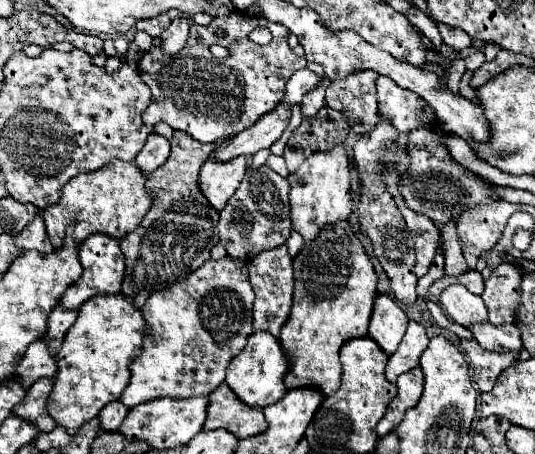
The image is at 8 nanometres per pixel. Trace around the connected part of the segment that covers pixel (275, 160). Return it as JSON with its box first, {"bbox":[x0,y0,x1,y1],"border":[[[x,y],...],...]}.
{"bbox":[266,154,290,178],"border":[[[272,154],[272,156],[268,156],[266,164],[268,164],[274,172],[278,172],[280,176],[284,176],[284,178],[290,174],[288,168],[286,168],[286,164],[284,164],[284,158],[282,158],[282,156],[274,156],[274,154]]]}

